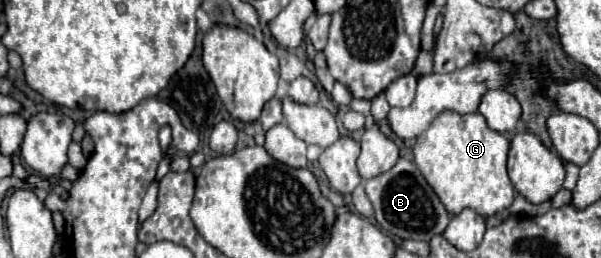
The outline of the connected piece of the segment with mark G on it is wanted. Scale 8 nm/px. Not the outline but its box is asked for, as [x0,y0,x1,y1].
[413,111,515,217]

